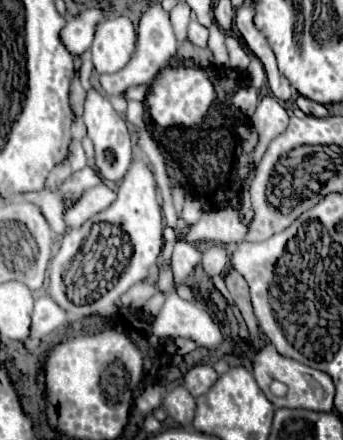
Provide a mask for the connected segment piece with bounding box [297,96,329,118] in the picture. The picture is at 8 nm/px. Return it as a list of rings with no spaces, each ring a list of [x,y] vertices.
[[[299,96],[297,98],[297,106],[305,112],[305,114],[311,114],[311,116],[317,116],[317,118],[323,118],[327,116],[327,106],[319,104],[319,102],[313,102],[313,100],[307,100],[305,96]]]

